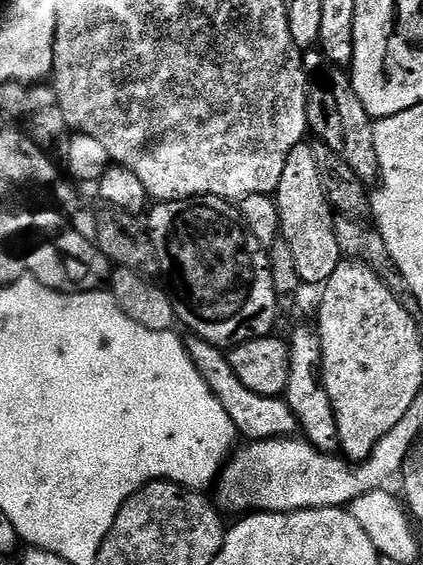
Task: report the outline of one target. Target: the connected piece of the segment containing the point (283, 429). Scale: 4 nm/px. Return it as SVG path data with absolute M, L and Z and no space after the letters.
M193 335L185 338L186 350L192 359L192 363L200 371L204 383L220 399L220 407L228 411L228 419L232 419L235 429L247 442L251 441L272 441L276 437L288 437L299 432L296 415L288 407L288 403L282 397L265 397L256 395L256 391L248 391L236 371L232 371L227 350L219 349L218 346L208 343L202 337Z

